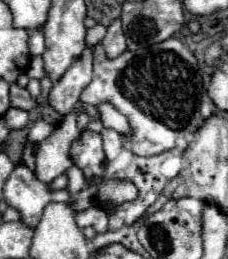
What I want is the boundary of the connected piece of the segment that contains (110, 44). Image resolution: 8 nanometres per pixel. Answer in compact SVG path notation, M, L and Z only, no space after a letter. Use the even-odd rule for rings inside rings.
M113 20L111 26L107 28L107 36L105 36L105 40L103 40L103 48L105 48L107 58L117 58L119 54L123 54L123 52L127 50L125 36L123 36L121 22L119 22L119 20Z

